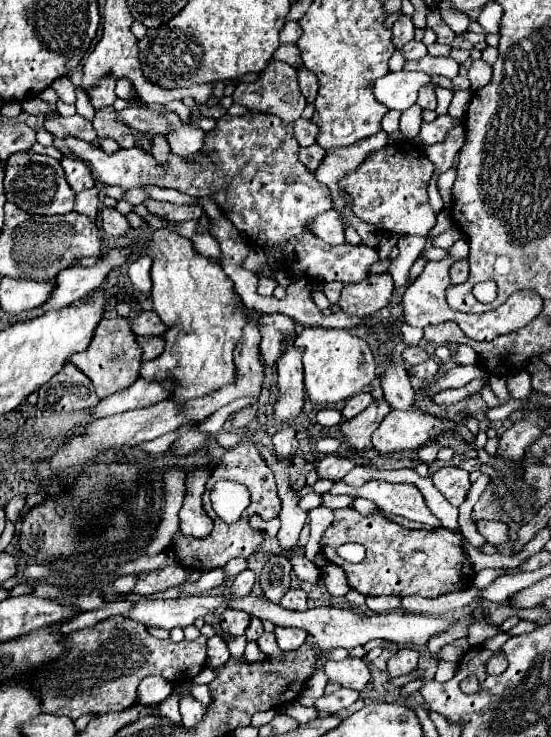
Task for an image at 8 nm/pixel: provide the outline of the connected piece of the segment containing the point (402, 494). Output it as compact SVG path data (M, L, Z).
M335 482L330 490L332 495L363 496L373 500L383 512L405 516L415 522L423 522L433 530L443 528L441 520L431 514L421 492L413 484L389 484L389 482L367 482L361 488L347 486L343 482Z

